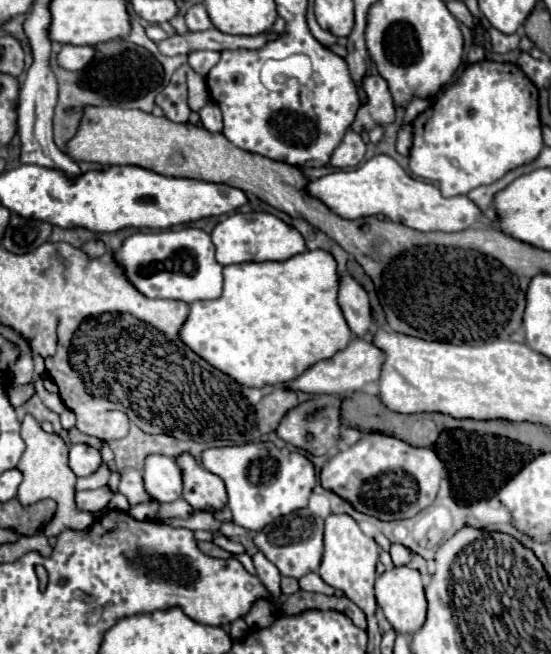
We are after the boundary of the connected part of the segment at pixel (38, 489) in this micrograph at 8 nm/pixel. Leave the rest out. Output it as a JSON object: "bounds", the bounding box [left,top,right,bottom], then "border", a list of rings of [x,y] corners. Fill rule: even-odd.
{"bounds":[16,414,92,538],"border":[[[26,414],[24,420],[22,420],[22,438],[26,442],[26,450],[24,450],[24,454],[22,454],[22,458],[16,466],[24,476],[24,480],[18,488],[18,500],[22,504],[36,504],[36,502],[46,500],[46,498],[56,500],[60,512],[44,528],[44,534],[48,538],[60,536],[60,532],[64,532],[64,528],[76,528],[78,532],[88,530],[92,526],[92,516],[88,512],[78,512],[76,510],[76,504],[74,504],[76,476],[68,466],[68,446],[64,444],[64,440],[58,434],[44,432],[42,426],[30,414]]]}

